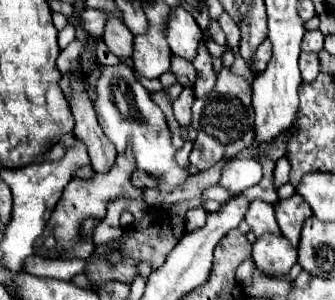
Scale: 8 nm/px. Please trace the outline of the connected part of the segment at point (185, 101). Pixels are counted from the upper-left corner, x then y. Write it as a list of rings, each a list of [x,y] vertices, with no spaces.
[[[184,87],[182,95],[174,101],[174,117],[176,117],[176,121],[182,127],[188,127],[190,125],[190,117],[192,117],[190,107],[192,107],[192,101],[194,101],[194,93],[188,87]]]

